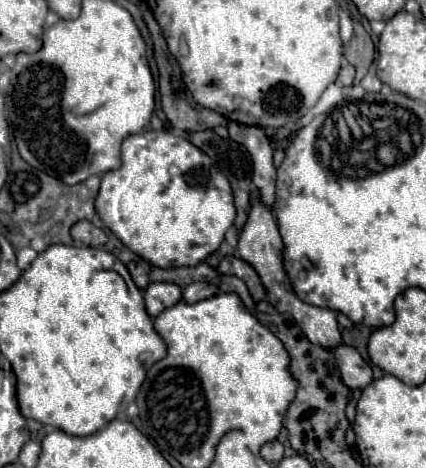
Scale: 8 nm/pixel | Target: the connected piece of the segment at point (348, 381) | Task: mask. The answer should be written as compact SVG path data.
M341 345L335 351L335 359L343 377L343 383L349 389L357 389L357 387L367 387L373 379L371 367L365 363L365 359L357 353L357 349Z

